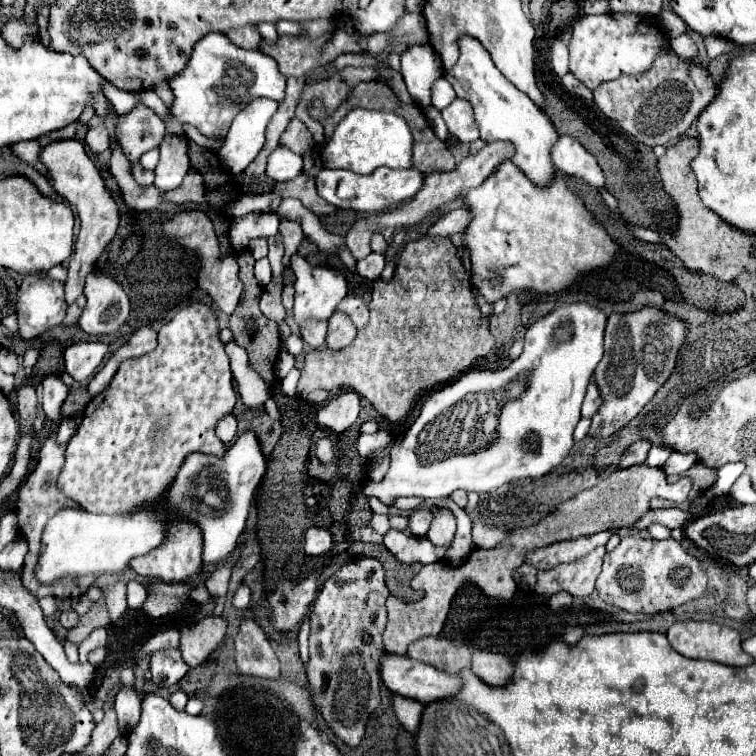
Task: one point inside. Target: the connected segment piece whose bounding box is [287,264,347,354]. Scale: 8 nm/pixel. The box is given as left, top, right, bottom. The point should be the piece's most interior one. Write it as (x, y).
(318, 290)

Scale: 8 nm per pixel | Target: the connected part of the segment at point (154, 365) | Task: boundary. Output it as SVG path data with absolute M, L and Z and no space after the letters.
M191 304L187 308L181 308L171 322L167 322L161 330L159 330L159 346L149 352L149 356L141 356L141 360L125 360L115 378L111 380L111 384L101 392L97 394L85 408L85 414L83 414L83 420L79 424L79 432L73 434L73 438L69 440L67 448L65 448L65 464L63 464L63 470L61 470L61 476L59 476L59 490L75 500L77 504L81 504L83 508L89 508L91 512L105 512L105 514L129 514L133 512L135 508L143 506L143 504L151 504L151 502L157 502L161 498L161 494L167 490L169 482L173 480L177 468L181 466L181 460L185 458L187 452L205 452L205 454L217 454L221 456L225 452L225 444L221 444L221 440L217 440L215 436L215 422L233 410L235 406L235 392L233 392L233 384L231 384L231 368L229 368L229 358L223 350L223 342L219 340L219 326L217 326L217 320L215 320L215 314L209 310L209 306L205 304Z

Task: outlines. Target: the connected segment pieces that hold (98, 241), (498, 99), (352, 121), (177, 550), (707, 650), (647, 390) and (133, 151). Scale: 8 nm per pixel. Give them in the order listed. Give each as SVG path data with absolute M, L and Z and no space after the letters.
M75 138L73 140L57 140L57 142L47 144L39 152L39 162L47 168L53 188L77 208L77 214L81 220L81 232L75 242L75 252L69 260L69 268L67 268L69 274L67 274L67 282L65 282L65 300L71 306L75 302L75 298L83 292L85 276L93 270L97 256L103 252L103 248L109 244L109 240L117 232L119 208L117 208L115 200L111 198L109 190L105 188L99 170L95 168L95 164L87 156L87 152L83 150L83 144L79 140L75 140Z
M459 36L459 60L453 68L445 70L443 78L447 78L457 96L471 102L475 112L475 124L479 128L479 134L483 140L509 140L515 144L517 154L513 158L513 164L519 166L529 180L533 180L539 186L549 184L553 178L553 162L549 156L549 148L553 142L557 142L559 134L555 132L553 124L549 122L547 114L537 108L537 104L523 94L513 82L509 82L499 68L493 64L489 52L483 48L483 44L473 36Z
M351 108L337 124L331 142L323 150L325 168L343 168L357 174L369 174L379 166L409 168L411 166L411 132L407 122L393 112L379 112L367 108Z
M183 522L173 524L169 528L165 544L161 544L161 548L155 548L149 556L133 560L131 568L141 576L163 580L167 584L181 584L181 582L191 582L191 580L203 578L205 572L203 572L203 558L201 558L201 532L199 532L199 528L195 528L191 524L183 524Z
M675 622L669 632L667 638L671 642L671 646L687 656L687 658L701 658L701 660L713 660L713 662L721 662L727 666L747 666L749 662L753 662L743 650L741 650L741 636L723 624L715 624L715 622Z
M641 306L635 312L609 316L609 322L605 328L605 354L603 354L603 360L599 362L599 366L593 374L603 402L601 402L599 412L591 418L589 438L611 438L611 436L615 436L621 428L625 428L629 424L629 420L633 420L641 412L641 408L647 402L653 400L657 390L673 374L677 354L687 340L687 332L689 332L689 324L683 322L681 318L677 318L673 314L661 314L661 310L647 310L647 306Z
M135 106L121 118L117 140L129 162L137 162L145 152L159 148L165 136L165 122L147 106Z

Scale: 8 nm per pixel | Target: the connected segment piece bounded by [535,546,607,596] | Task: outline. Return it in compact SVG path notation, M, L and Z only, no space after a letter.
M599 546L587 556L577 558L569 564L557 564L551 570L539 570L535 592L553 596L555 592L567 590L573 596L589 596L595 590L595 580L601 572L605 552L605 546Z

